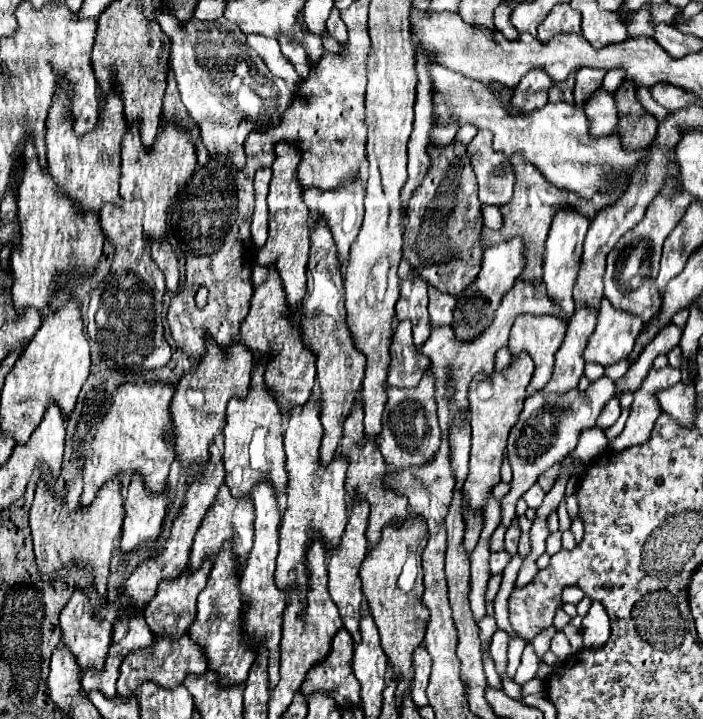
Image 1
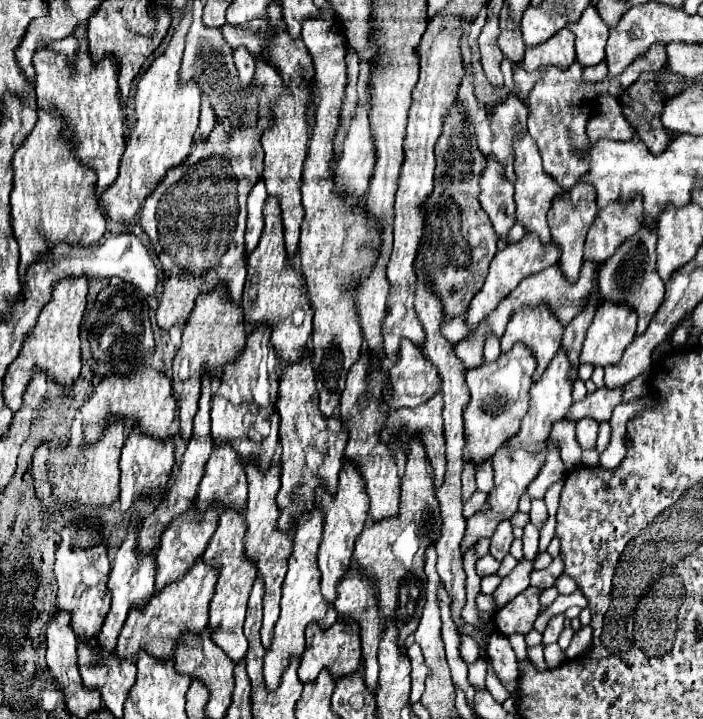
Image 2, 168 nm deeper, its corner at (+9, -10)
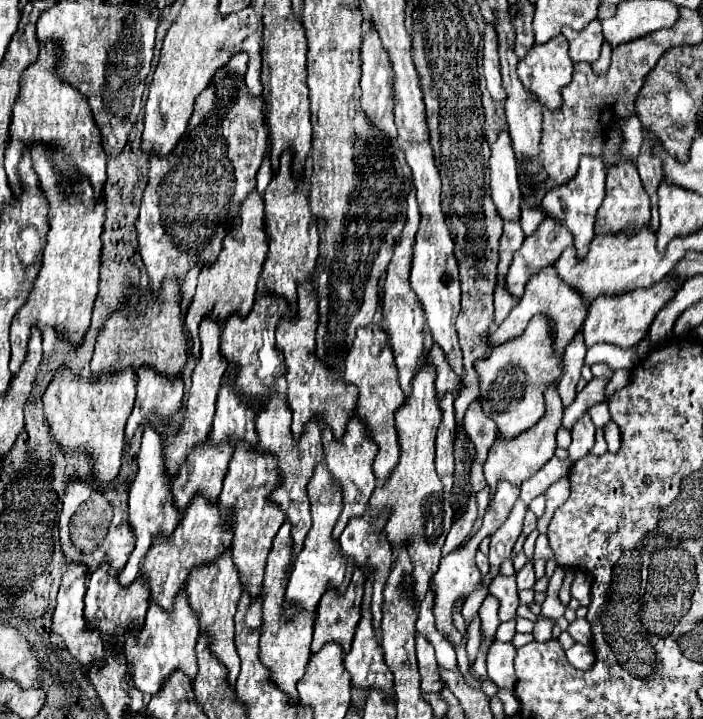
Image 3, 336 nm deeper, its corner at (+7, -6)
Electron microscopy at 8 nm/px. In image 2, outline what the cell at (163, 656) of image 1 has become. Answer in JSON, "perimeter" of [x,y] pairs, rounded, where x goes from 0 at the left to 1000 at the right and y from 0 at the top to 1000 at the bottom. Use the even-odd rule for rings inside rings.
{"perimeter":[[[283,773],[280,784],[269,790],[257,807],[249,807],[229,823],[220,823],[218,834],[212,834],[201,851],[183,851],[183,862],[178,862],[178,873],[172,873],[166,893],[166,910],[178,915],[195,912],[198,904],[206,904],[220,915],[246,912],[260,876],[280,882],[297,868],[297,834],[303,832],[303,812],[309,812],[309,790],[297,790],[289,782],[289,773]]]}

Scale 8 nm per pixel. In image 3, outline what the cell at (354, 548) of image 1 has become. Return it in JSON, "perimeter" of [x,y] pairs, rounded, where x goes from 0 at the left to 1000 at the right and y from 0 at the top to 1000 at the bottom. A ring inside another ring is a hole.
{"perimeter":[[[499,584],[499,590],[494,590],[494,606],[488,609],[488,618],[477,618],[477,612],[471,612],[471,601],[465,601],[465,595],[459,598],[459,640],[465,654],[471,656],[471,665],[477,668],[477,673],[485,679],[488,684],[488,709],[485,718],[474,734],[474,748],[479,751],[485,745],[485,740],[491,737],[491,732],[496,729],[499,720],[511,720],[519,715],[522,709],[522,698],[525,690],[533,679],[533,662],[531,662],[531,637],[536,631],[536,618],[522,606],[522,595],[516,595],[514,584]]]}

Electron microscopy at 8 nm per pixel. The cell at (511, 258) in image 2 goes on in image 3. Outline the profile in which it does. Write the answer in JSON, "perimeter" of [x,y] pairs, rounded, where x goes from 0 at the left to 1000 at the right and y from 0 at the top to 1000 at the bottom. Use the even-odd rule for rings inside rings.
{"perimeter":[[[772,306],[761,325],[750,328],[738,350],[733,350],[730,364],[716,387],[718,403],[738,414],[744,409],[744,395],[767,378],[770,373],[781,370],[801,345],[812,342],[812,323],[801,317],[801,312],[789,312],[789,306]]]}

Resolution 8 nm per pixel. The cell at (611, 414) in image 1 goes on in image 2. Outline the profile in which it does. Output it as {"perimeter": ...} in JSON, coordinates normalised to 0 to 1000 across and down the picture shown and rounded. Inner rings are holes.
{"perimeter":[[[829,581],[829,584],[821,587],[821,615],[826,618],[829,626],[846,623],[849,598],[852,598],[852,590],[846,584],[841,584],[841,581]]]}

